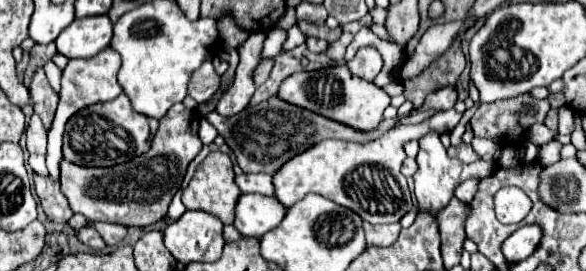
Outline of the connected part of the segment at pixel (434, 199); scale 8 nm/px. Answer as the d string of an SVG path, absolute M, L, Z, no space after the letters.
M429 131L427 135L423 135L419 139L419 153L415 157L419 169L417 173L413 175L415 179L415 195L417 195L417 201L419 201L419 209L423 211L433 211L433 213L439 213L453 197L453 189L465 181L465 179L471 179L471 177L477 177L477 179L483 179L483 177L489 177L493 171L495 171L496 164L491 161L485 161L479 159L478 161L471 163L471 165L465 165L457 159L451 159L447 155L447 149L443 147L441 139L439 139L439 133L437 131Z

